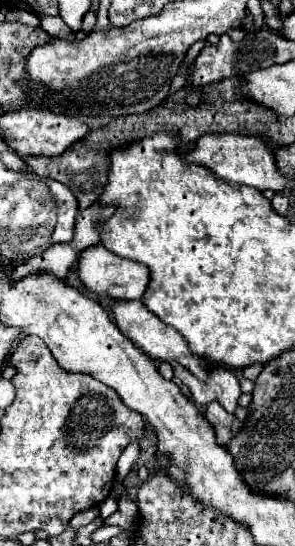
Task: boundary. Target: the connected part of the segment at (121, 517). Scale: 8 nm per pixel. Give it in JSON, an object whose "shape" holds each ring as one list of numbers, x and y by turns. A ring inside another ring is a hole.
{"shape":[[128,496,128,498,120,498,118,500,118,506,122,506,122,508,118,508,110,518,106,518,104,520,104,524,106,526,110,526,110,524,118,524,118,526,122,526,124,530,134,530,136,528,136,516,138,516,138,508,136,508,136,504,134,504,134,500]]}

